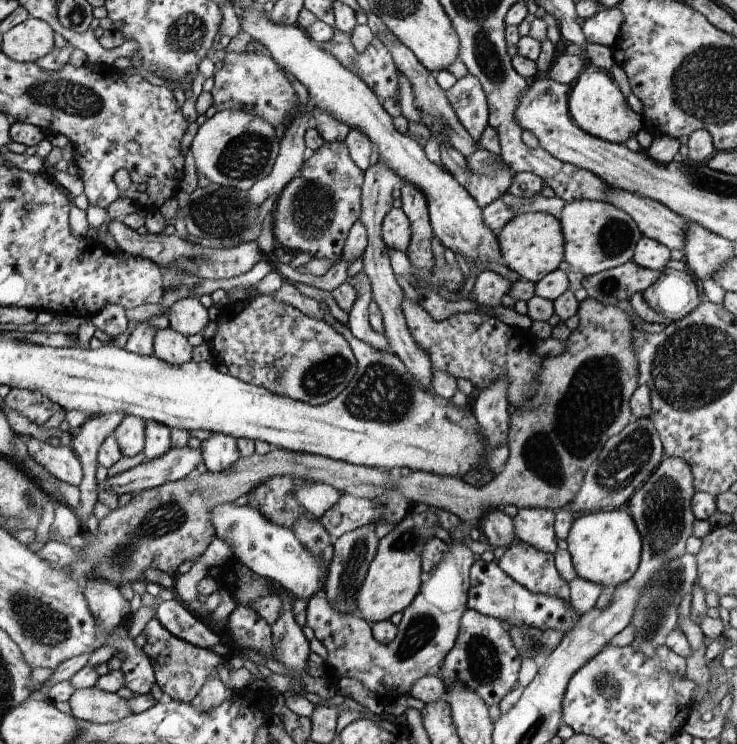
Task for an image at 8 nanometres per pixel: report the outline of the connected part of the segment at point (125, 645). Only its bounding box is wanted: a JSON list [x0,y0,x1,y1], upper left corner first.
[116,637,156,694]

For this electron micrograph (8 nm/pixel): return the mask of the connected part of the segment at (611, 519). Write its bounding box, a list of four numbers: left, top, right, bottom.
[566,507,642,590]

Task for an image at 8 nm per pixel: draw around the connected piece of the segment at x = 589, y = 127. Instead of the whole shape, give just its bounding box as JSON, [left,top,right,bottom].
[568,68,643,143]

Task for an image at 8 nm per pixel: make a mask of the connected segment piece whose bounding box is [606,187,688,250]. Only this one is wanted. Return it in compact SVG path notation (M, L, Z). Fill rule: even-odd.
M614 187L608 194L608 202L624 210L638 225L644 237L668 246L671 250L682 250L686 238L686 222L680 214L658 204L650 198L638 198L626 190Z

